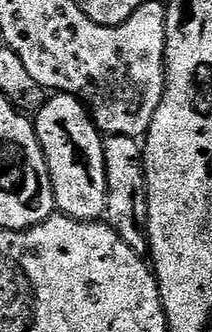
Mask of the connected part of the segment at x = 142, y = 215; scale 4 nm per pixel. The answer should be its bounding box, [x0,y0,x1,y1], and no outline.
[103,135,150,257]

